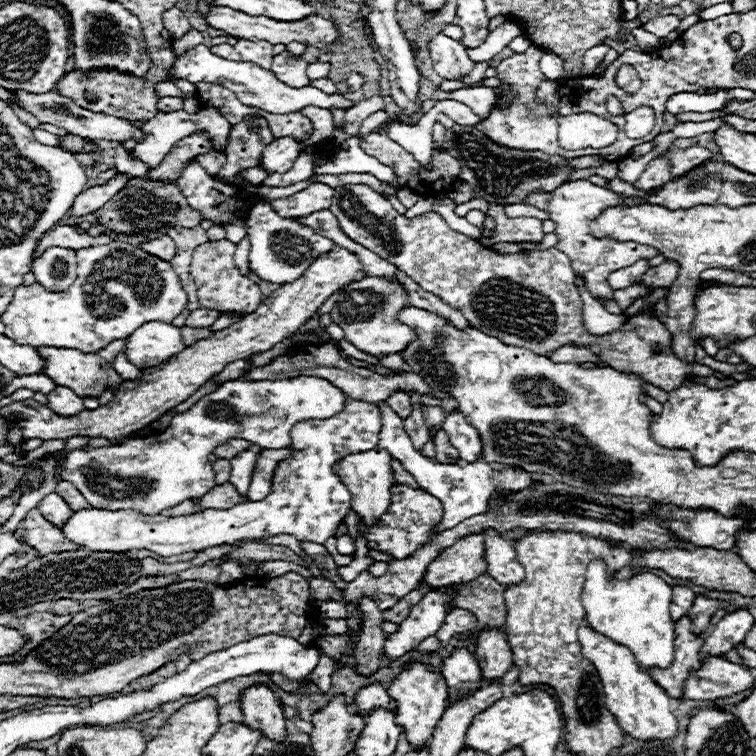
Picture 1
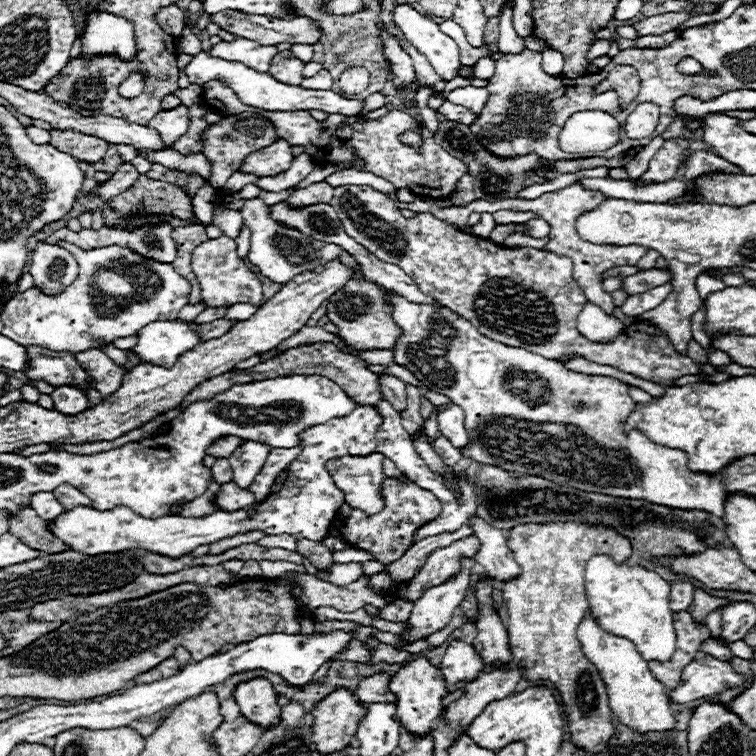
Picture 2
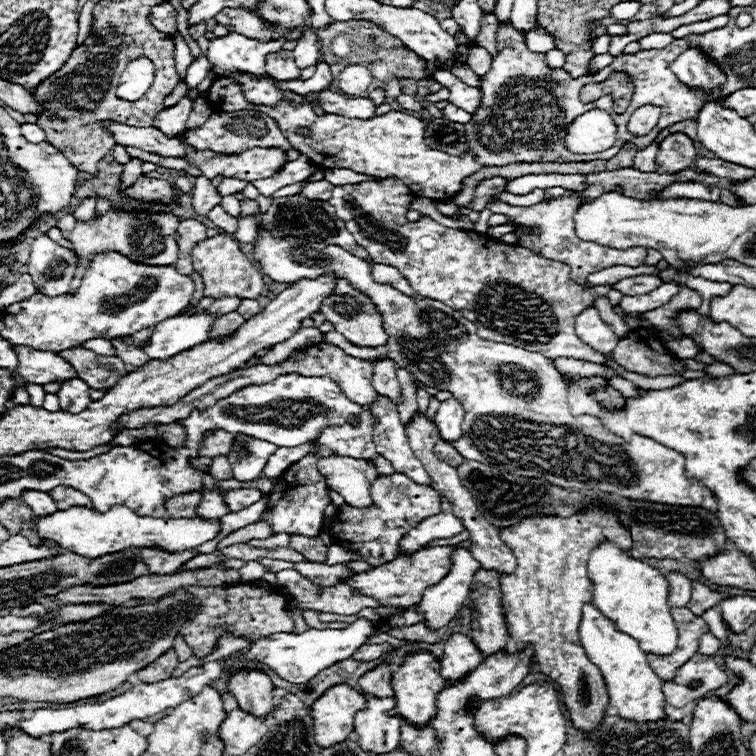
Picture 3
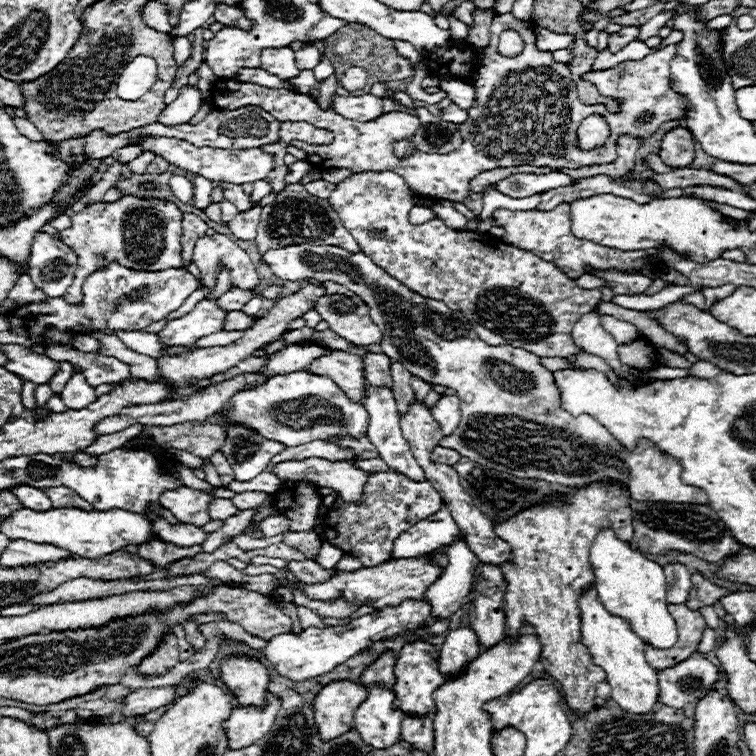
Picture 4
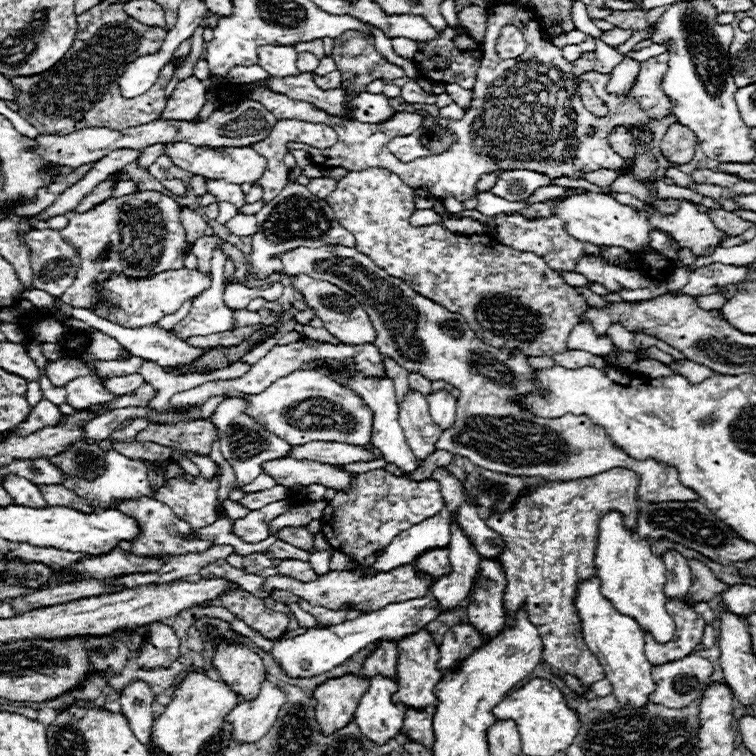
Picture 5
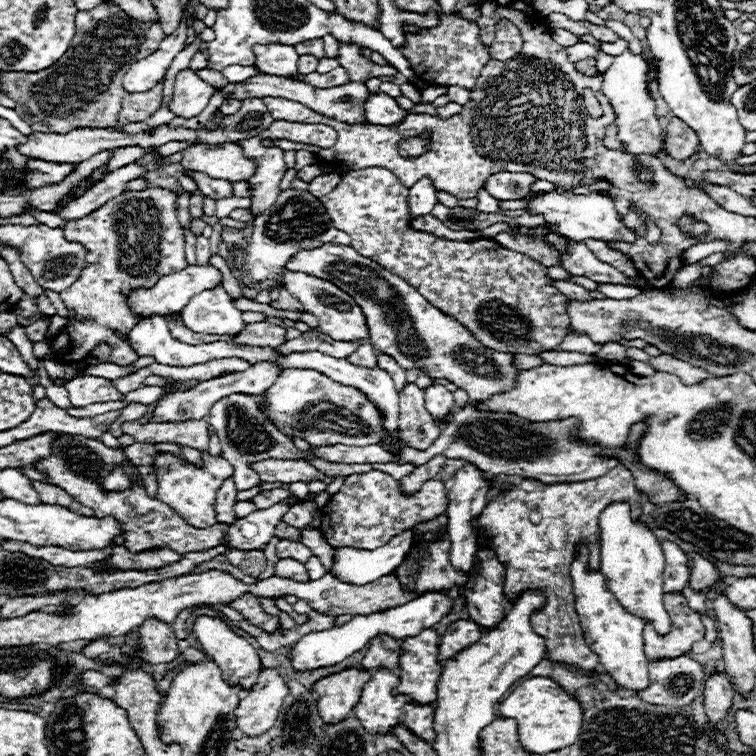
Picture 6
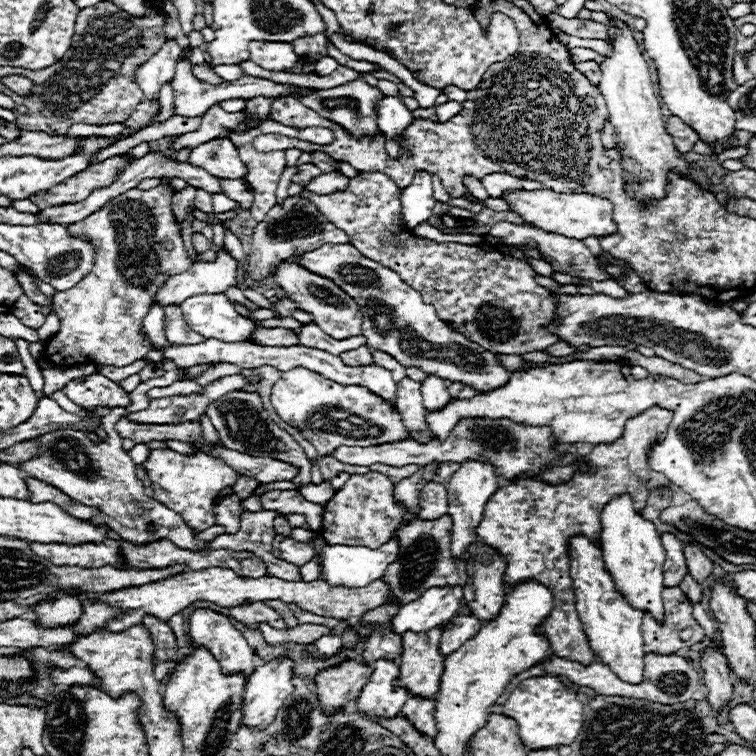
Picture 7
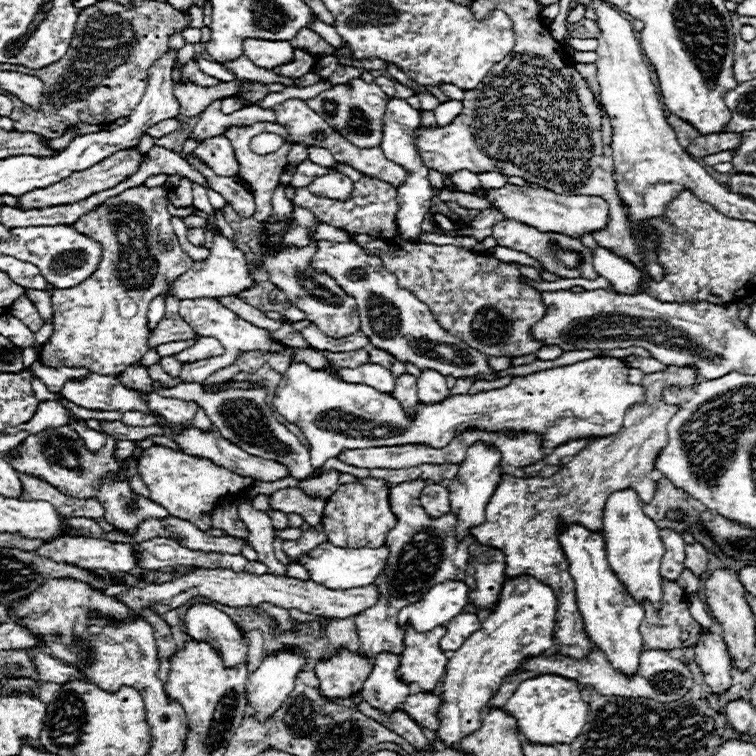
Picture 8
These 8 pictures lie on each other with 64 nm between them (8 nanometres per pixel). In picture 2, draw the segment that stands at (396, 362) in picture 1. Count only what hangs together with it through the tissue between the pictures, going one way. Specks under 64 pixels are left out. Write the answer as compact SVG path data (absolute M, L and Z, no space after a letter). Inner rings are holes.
M362 350L360 354L362 354L362 360L368 364L384 364L384 366L394 364L392 350Z

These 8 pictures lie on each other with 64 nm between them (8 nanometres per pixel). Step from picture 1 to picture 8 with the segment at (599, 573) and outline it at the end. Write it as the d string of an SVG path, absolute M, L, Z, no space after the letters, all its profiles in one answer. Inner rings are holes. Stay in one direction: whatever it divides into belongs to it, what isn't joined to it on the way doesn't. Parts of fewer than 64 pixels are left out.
M618 490L610 494L604 506L602 516L602 536L606 544L606 558L612 568L612 572L618 576L618 580L624 584L628 594L642 604L648 600L656 610L660 608L662 598L662 576L660 576L660 562L664 554L664 544L658 536L658 526L654 520L650 520L640 506L638 496L634 490Z

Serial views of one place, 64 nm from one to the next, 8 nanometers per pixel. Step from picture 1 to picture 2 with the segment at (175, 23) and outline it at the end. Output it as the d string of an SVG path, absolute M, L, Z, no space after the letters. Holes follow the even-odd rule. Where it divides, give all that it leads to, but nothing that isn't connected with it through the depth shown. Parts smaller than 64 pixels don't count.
M168 6L158 12L158 24L166 30L166 34L178 38L186 26L186 16L178 6Z

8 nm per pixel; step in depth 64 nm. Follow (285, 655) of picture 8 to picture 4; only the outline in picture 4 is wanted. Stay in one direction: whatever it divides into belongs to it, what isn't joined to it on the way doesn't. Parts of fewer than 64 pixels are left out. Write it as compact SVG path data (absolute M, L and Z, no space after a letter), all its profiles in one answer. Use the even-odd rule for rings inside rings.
M266 692L266 700L268 706L264 710L256 710L252 706L238 706L232 710L230 718L222 722L230 750L242 750L246 746L252 746L270 732L280 706L280 698Z

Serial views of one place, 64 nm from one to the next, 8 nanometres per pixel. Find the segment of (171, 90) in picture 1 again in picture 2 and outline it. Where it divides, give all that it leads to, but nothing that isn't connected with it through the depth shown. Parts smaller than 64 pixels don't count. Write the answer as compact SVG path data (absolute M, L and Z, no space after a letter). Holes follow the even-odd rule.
M191 84L188 88L178 88L178 90L174 90L172 94L180 98L182 104L190 107L194 103L197 103L201 100L202 87L196 84Z

